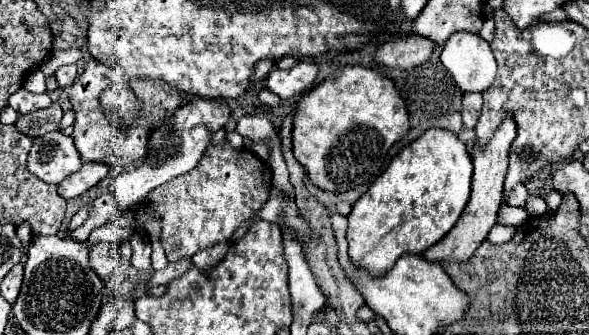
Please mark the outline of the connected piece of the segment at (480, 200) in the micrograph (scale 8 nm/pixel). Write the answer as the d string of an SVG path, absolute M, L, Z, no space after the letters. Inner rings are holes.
M506 114L502 124L492 134L490 142L486 142L484 146L476 144L470 150L470 156L472 156L472 162L474 162L474 178L472 178L470 200L468 200L462 216L454 224L454 228L440 242L436 242L432 248L428 248L428 252L424 252L424 258L428 258L430 262L438 262L438 260L458 260L458 262L462 262L462 260L468 260L474 254L474 250L480 246L480 242L486 240L490 228L496 224L496 212L502 204L504 176L508 172L508 150L510 150L510 144L514 142L514 138L516 138L516 122L514 122L512 114Z

